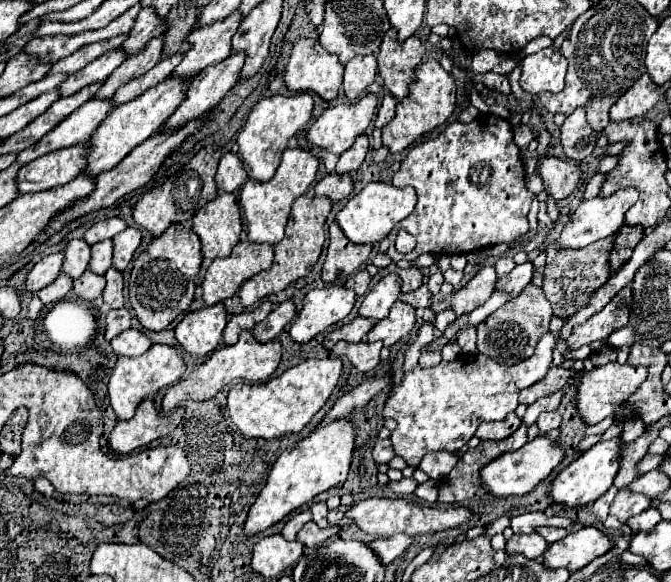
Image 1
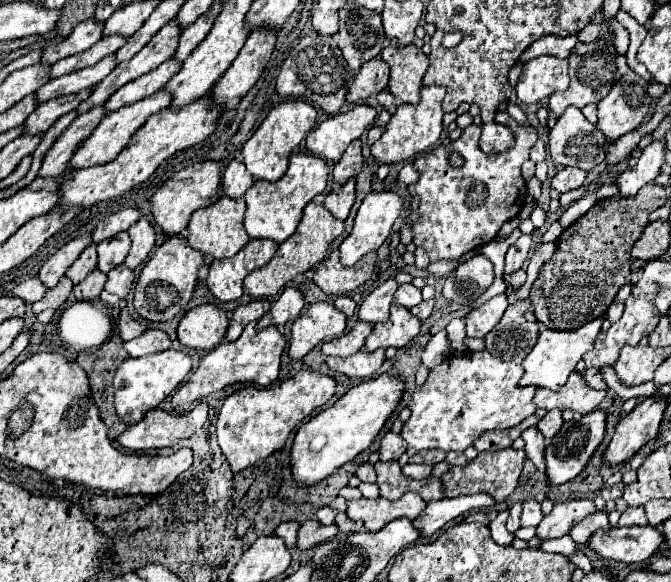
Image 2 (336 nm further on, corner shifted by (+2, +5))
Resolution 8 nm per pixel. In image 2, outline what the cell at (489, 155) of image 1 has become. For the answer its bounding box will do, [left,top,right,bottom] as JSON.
[407,112,539,262]

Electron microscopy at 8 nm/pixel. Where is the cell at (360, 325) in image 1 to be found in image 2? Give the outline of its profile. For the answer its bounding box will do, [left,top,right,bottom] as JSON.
[323,322,373,356]

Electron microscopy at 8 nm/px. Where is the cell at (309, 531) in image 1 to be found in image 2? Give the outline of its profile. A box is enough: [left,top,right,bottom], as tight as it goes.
[297,520,337,550]

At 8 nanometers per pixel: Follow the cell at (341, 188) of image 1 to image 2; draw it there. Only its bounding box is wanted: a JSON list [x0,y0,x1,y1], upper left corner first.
[325,180,355,220]

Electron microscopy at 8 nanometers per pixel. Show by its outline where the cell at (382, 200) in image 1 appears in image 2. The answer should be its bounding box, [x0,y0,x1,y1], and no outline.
[339,192,403,266]

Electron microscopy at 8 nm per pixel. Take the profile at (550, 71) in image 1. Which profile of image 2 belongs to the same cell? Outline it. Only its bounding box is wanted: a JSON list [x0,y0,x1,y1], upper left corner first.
[515,56,567,104]

